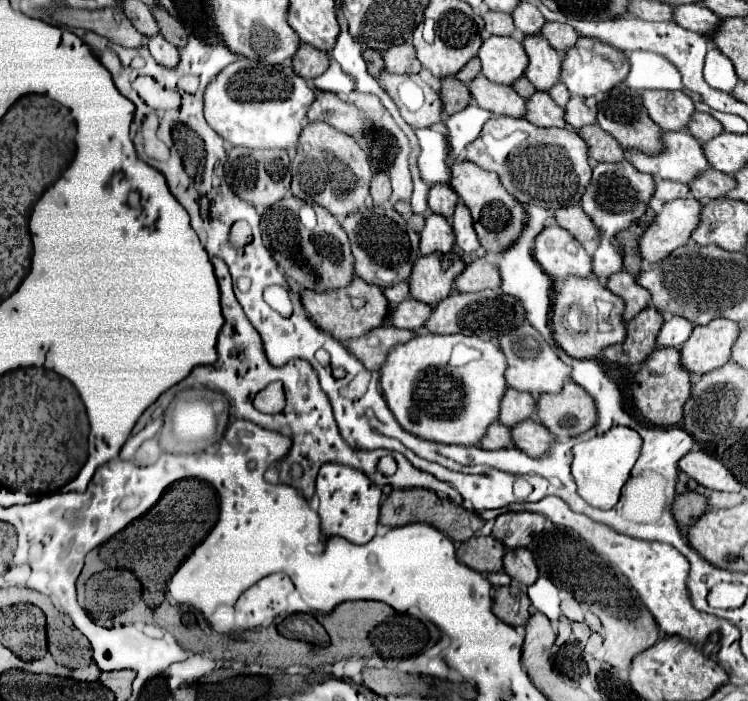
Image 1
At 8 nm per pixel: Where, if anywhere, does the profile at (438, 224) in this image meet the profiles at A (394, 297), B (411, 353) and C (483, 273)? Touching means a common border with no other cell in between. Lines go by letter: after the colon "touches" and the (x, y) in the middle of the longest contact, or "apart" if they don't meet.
A: apart
B: apart
C: apart

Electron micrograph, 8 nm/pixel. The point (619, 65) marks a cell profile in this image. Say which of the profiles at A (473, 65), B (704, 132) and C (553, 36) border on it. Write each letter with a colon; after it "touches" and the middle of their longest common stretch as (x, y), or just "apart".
A: apart
B: apart
C: touches (570, 44)

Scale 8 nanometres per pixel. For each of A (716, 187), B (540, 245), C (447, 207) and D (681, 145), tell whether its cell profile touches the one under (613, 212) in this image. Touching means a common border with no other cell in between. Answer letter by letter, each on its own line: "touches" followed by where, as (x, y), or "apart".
A: apart
B: touches (591, 266)
C: apart
D: touches (641, 171)

